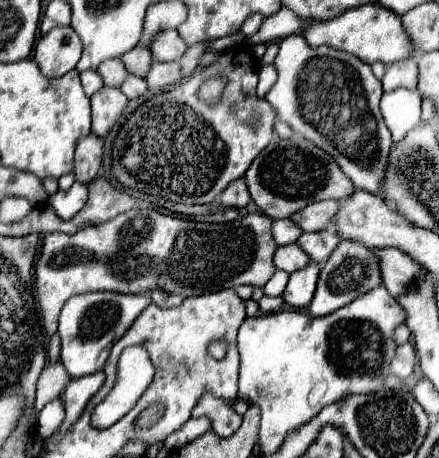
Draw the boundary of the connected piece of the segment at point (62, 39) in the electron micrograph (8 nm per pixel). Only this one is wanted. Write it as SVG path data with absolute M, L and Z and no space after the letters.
M55 27L35 47L35 61L47 77L63 77L81 57L81 41L71 27Z

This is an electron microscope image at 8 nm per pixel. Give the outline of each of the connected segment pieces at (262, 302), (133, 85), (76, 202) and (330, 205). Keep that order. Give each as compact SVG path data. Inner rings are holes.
M263 295L263 297L259 299L259 309L261 309L263 313L273 313L273 311L277 311L281 305L283 305L283 297L267 297L267 295Z
M127 75L127 79L123 81L123 85L119 87L129 99L133 97L139 97L139 95L145 95L147 93L147 85L145 85L145 79L141 77L133 77L133 75Z
M75 181L75 183L71 185L71 189L67 189L67 191L61 191L61 189L59 189L59 191L57 191L55 195L51 195L47 201L49 201L49 205L57 211L59 217L71 219L71 217L85 205L85 201L87 201L87 185Z
M319 201L305 205L301 211L291 215L291 221L299 225L303 231L321 231L331 229L331 219L337 213L339 203L337 201Z

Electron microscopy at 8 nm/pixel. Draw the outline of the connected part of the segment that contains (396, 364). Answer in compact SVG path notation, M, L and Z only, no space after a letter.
M405 343L397 349L393 361L391 361L391 373L395 377L399 377L401 381L405 381L411 373L413 373L413 367L415 367L415 361L417 361L417 355L415 355L415 349L413 345Z

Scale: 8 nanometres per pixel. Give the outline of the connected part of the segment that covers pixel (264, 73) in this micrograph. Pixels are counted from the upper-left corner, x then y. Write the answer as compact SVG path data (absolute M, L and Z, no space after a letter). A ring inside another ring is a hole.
M261 65L259 69L259 85L257 85L257 95L265 97L265 93L271 89L271 85L277 79L277 69L273 65Z

